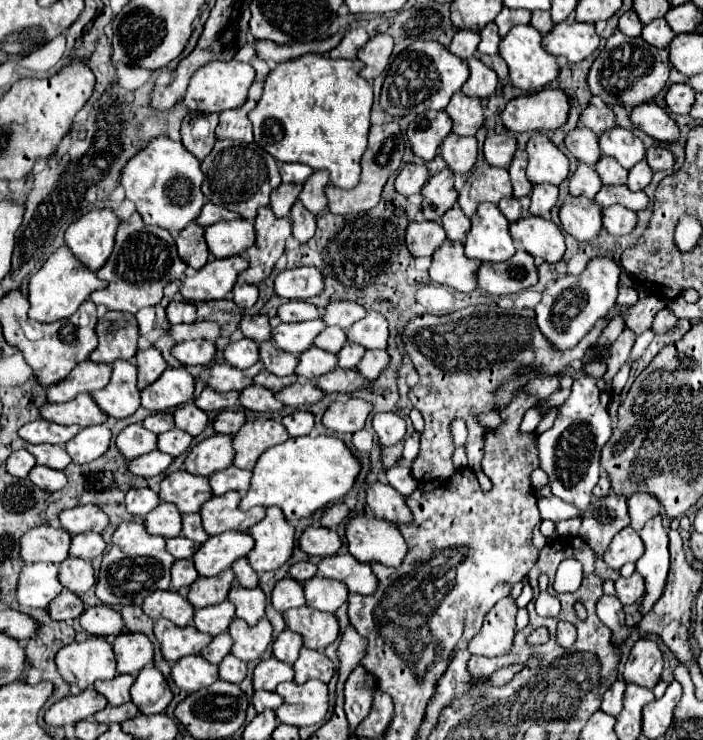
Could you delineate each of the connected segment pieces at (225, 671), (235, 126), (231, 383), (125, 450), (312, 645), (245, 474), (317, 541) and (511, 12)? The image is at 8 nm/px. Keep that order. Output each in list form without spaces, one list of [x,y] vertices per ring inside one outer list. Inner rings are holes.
[[[226,655],[220,663],[220,679],[228,683],[240,683],[246,677],[246,663],[234,655]]]
[[[246,101],[238,109],[222,111],[220,113],[220,123],[216,127],[216,139],[236,139],[242,143],[252,141],[252,125],[248,119],[248,113],[254,109],[254,101]]]
[[[258,361],[256,365],[252,365],[250,369],[236,369],[236,367],[230,367],[226,363],[212,363],[208,365],[206,369],[210,371],[210,377],[206,379],[206,385],[212,387],[214,391],[218,393],[226,393],[230,391],[228,387],[248,387],[252,385],[252,379],[254,379],[254,373],[258,373],[264,365]]]
[[[134,423],[120,431],[120,435],[116,437],[116,445],[122,457],[132,461],[134,457],[140,457],[156,449],[156,435],[146,431],[142,423]]]
[[[308,605],[284,611],[286,627],[302,635],[302,643],[308,649],[324,651],[338,637],[338,621],[332,613],[310,609]]]
[[[228,467],[228,469],[222,469],[214,475],[210,475],[208,481],[210,481],[212,495],[222,495],[226,491],[246,493],[246,489],[250,487],[250,471]]]
[[[308,527],[298,539],[298,547],[304,553],[318,555],[318,557],[336,555],[340,545],[342,545],[342,541],[340,541],[338,533],[334,533],[326,527]]]
[[[502,9],[500,13],[498,13],[498,17],[494,19],[494,23],[498,25],[498,33],[500,33],[500,37],[504,37],[514,25],[526,25],[526,23],[530,23],[530,13],[526,13],[524,9],[522,11],[516,11],[516,9]]]

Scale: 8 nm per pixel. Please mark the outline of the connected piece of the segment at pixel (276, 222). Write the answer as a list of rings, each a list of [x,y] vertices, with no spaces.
[[[262,207],[254,219],[254,229],[256,243],[246,249],[250,265],[242,271],[242,277],[246,283],[258,285],[272,273],[276,261],[282,257],[284,241],[292,235],[292,221],[288,217],[278,219],[270,207]]]

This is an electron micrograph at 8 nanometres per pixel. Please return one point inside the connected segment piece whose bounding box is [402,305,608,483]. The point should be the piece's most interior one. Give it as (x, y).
(488, 344)

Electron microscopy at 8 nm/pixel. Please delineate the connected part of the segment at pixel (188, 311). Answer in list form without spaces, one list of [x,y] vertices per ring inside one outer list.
[[[172,301],[168,307],[166,307],[166,319],[170,325],[176,325],[176,323],[194,323],[196,321],[196,307],[194,303],[188,303],[188,301]]]

